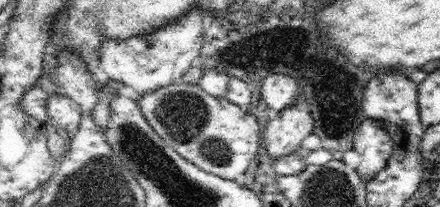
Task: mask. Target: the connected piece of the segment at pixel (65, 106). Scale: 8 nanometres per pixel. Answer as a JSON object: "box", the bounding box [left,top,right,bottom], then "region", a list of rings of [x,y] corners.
{"box":[46,94,81,137],"region":[[[52,94],[46,102],[46,112],[51,126],[59,125],[69,133],[69,137],[75,136],[81,124],[81,110],[79,104],[62,94]]]}

